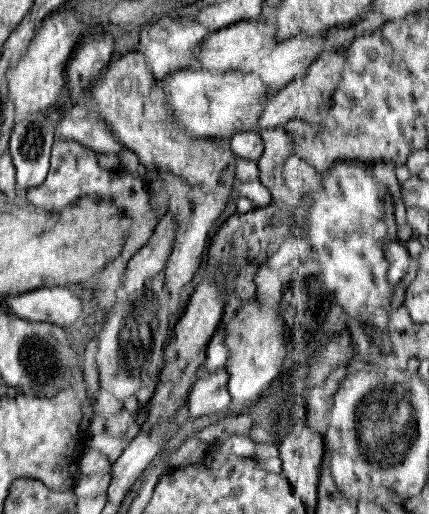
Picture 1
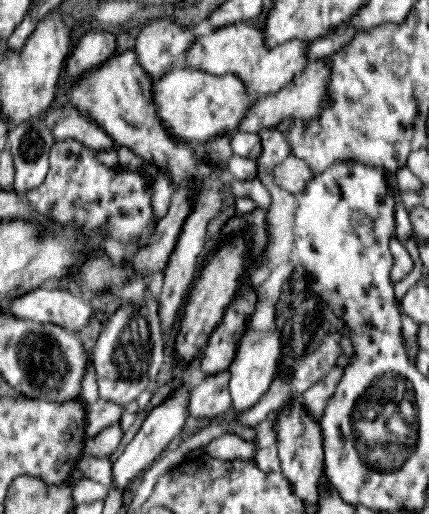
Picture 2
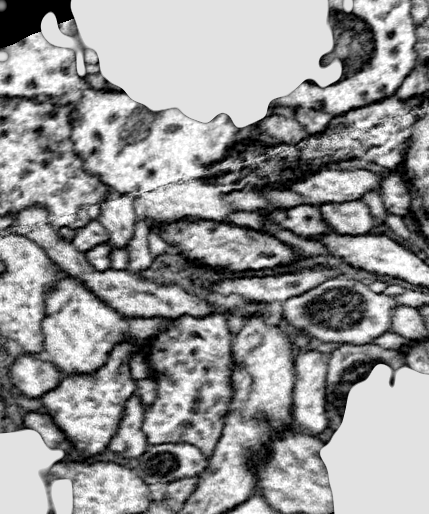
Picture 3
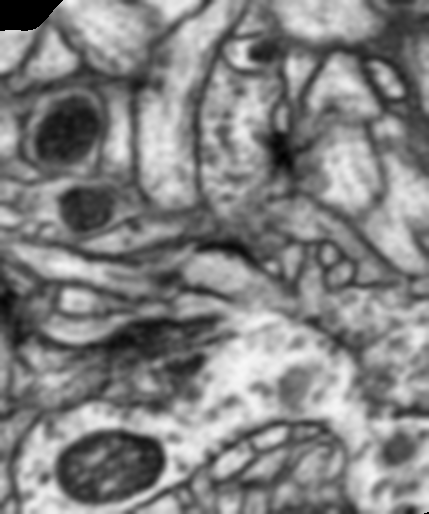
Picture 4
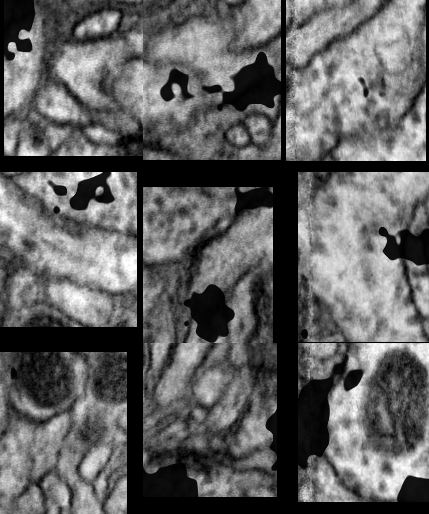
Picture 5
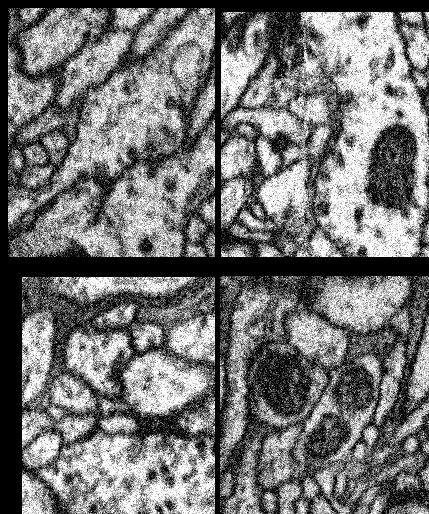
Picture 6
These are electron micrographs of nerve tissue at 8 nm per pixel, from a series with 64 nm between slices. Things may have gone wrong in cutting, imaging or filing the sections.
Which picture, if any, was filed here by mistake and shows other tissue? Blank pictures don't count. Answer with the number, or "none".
none

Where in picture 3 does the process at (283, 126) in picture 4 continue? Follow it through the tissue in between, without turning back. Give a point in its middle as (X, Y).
(146, 390)

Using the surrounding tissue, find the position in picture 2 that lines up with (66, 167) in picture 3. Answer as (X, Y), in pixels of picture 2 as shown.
(343, 140)

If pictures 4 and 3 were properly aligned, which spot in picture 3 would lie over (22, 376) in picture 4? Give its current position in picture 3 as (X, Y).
(409, 140)

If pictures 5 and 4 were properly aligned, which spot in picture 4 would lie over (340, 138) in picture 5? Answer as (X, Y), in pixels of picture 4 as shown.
(355, 349)

